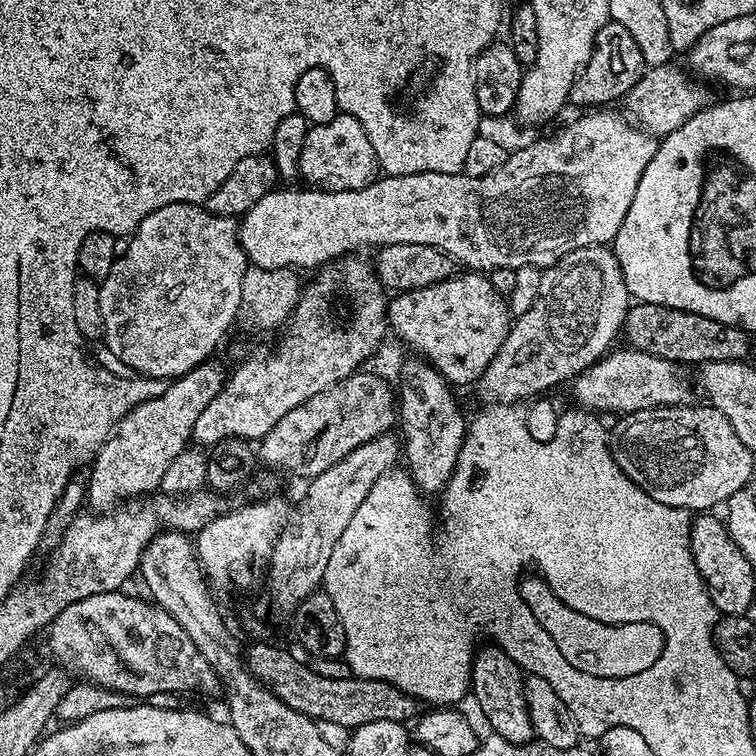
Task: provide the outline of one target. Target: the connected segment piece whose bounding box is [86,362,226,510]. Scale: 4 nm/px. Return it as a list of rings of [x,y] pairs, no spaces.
[[[212,363],[199,364],[186,375],[175,377],[165,387],[169,387],[165,392],[157,391],[148,400],[134,405],[118,421],[112,435],[97,448],[90,462],[92,484],[90,480],[86,496],[97,504],[97,509],[108,510],[117,502],[140,498],[160,488],[166,470],[170,470],[170,462],[178,458],[181,450],[189,447],[198,414],[202,414],[202,410],[206,410],[206,406],[210,406],[212,399],[224,389],[226,372]]]

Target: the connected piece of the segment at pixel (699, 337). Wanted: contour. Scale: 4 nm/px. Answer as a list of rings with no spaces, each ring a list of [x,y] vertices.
[[[633,303],[624,319],[622,336],[631,347],[640,352],[654,354],[672,360],[681,366],[696,364],[703,366],[710,362],[744,360],[748,352],[749,333],[743,328],[734,328],[702,314],[690,314],[690,310],[674,310],[670,306]]]

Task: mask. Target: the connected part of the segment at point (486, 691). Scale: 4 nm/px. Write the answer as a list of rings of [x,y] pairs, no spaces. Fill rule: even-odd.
[[[491,642],[485,645],[485,648],[484,645],[477,647],[472,660],[471,695],[476,695],[476,704],[481,714],[488,719],[492,727],[489,729],[495,735],[506,738],[506,742],[527,744],[533,739],[534,733],[524,692],[525,673],[504,653],[504,649],[497,648]]]

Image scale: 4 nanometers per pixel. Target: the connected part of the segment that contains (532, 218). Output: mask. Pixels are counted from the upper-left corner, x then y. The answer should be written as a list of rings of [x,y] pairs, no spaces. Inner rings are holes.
[[[592,110],[580,114],[561,132],[545,140],[536,140],[517,152],[509,151],[502,166],[490,170],[490,174],[384,174],[364,188],[341,192],[315,186],[281,187],[259,198],[243,214],[239,221],[240,245],[248,255],[249,265],[269,270],[319,269],[347,254],[359,253],[359,248],[370,244],[383,246],[402,242],[434,246],[465,269],[479,270],[484,274],[496,268],[549,268],[570,254],[570,250],[595,244],[611,245],[615,241],[618,230],[622,230],[622,222],[626,222],[626,210],[630,210],[630,202],[634,202],[634,190],[638,190],[638,182],[642,182],[646,166],[650,166],[650,158],[654,158],[657,137],[633,126],[623,111],[612,111],[616,110]]]

